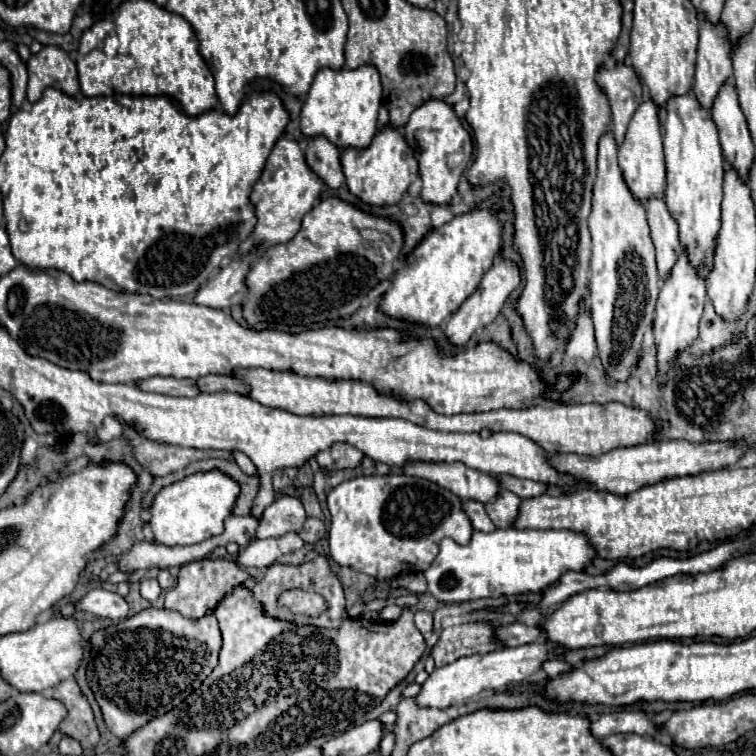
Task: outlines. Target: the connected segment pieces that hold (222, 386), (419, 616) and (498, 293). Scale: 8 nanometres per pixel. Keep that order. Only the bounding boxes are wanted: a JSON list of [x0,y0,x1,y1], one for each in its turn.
[[196,375,248,393],[414,611,432,633],[442,257,520,347]]

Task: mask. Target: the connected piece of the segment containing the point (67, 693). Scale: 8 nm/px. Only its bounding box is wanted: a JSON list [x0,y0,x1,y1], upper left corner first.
[52,679,100,751]

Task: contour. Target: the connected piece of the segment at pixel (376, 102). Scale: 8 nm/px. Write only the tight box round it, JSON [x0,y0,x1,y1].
[300,65,382,149]

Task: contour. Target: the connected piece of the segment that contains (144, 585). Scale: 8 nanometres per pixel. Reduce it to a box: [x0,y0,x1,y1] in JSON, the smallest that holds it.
[140,579,162,601]

